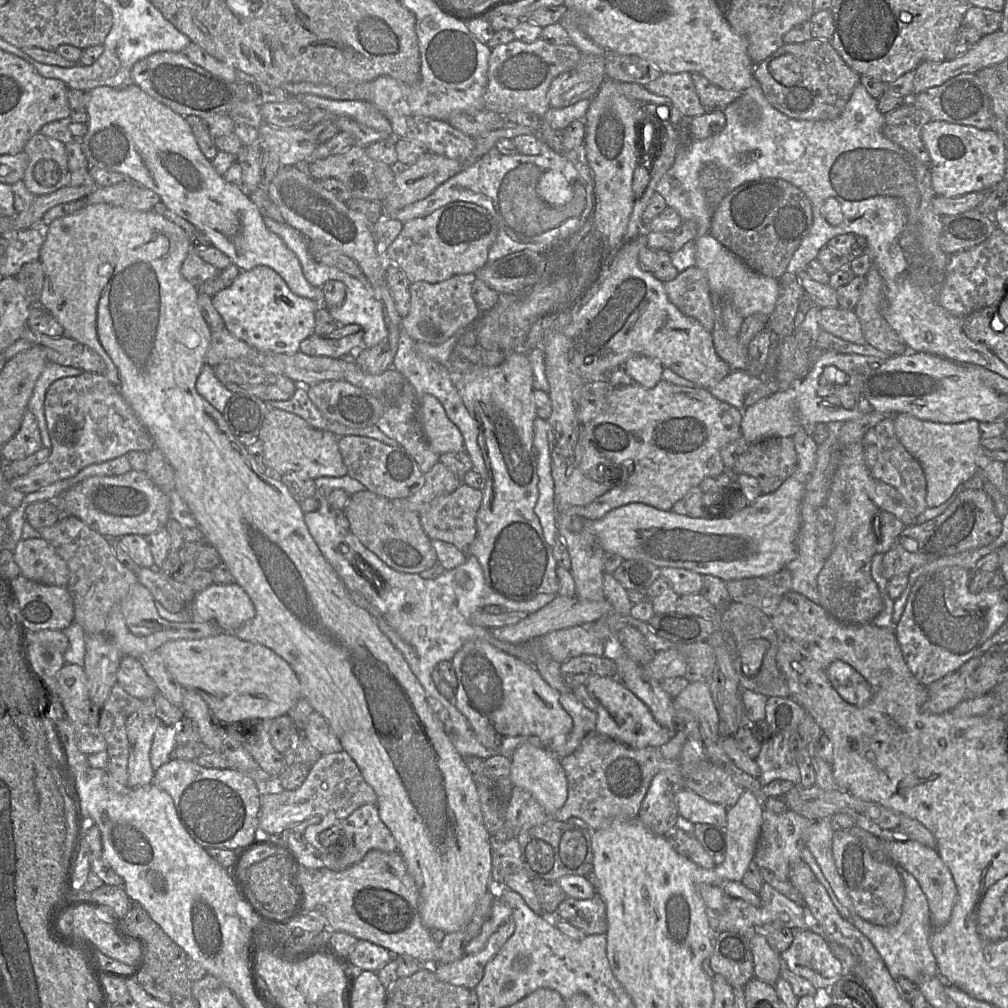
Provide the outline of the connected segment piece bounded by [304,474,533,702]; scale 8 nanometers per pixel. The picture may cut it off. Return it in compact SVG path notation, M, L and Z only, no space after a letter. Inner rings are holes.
M347 474L341 477L320 477L314 482L314 498L319 506L314 512L304 513L304 521L312 538L344 584L352 601L375 618L379 629L401 652L428 698L440 702L444 698L432 680L434 668L442 661L451 661L456 652L471 640L487 640L501 651L533 666L530 643L527 649L525 644L500 641L492 636L490 629L472 624L473 617L484 607L504 604L504 600L494 595L487 586L477 558L468 555L463 564L445 571L436 579L424 579L419 574L398 572L368 550L350 530L338 526L333 509L329 506L328 496L333 490L342 489L351 496L366 490L364 485ZM340 544L349 546L352 551L347 554L339 553ZM457 573L466 573L469 576L465 587L460 587L455 582Z

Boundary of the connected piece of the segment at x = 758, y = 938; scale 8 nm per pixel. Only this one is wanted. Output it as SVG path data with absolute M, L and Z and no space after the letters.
M756 932L750 934L749 944L753 955L754 977L774 985L782 967L780 953L770 947L763 935Z

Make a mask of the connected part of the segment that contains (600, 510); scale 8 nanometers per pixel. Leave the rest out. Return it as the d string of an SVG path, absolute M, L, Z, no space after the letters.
M660 380L653 388L645 388L633 382L631 385L622 389L613 389L607 399L603 411L589 423L582 426L579 469L583 475L601 485L610 485L615 481L615 479L615 484L617 485L596 498L590 504L586 506L570 506L568 507L568 512L564 513L578 515L589 520L597 520L604 517L613 509L636 502L644 503L664 511L671 510L677 501L679 501L691 488L699 486L705 478L717 476L726 471L720 452L728 443L736 440L742 435L742 420L743 410L737 409L732 405L715 398L707 388L678 386L664 380Z

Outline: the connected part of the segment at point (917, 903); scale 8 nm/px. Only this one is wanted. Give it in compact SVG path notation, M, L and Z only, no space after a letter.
M895 865L905 886L902 914L898 922L890 926L872 924L859 916L850 918L849 912L841 915L865 935L881 956L891 977L905 977L919 985L933 976L938 976L938 966L930 946L932 931L930 908L927 898L916 878L899 865Z

